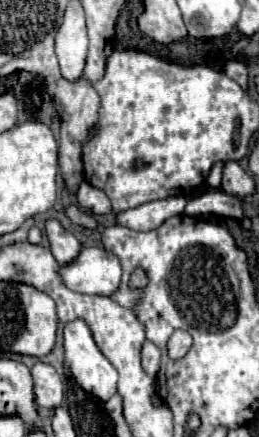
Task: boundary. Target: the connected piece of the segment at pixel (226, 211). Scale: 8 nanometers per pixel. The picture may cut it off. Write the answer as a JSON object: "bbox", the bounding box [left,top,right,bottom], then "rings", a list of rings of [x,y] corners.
{"bbox":[184,191,242,219],"rings":[[[212,191],[212,193],[204,193],[200,197],[194,197],[186,203],[184,209],[186,215],[190,217],[198,217],[198,215],[222,215],[222,217],[232,217],[232,219],[240,219],[242,217],[242,209],[240,209],[240,199],[234,195],[228,195],[224,191]]]}

